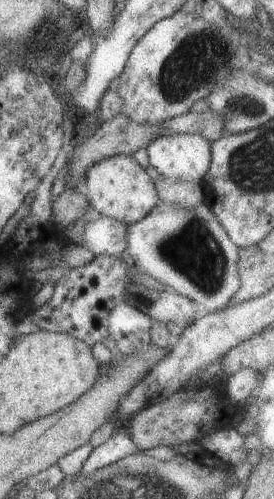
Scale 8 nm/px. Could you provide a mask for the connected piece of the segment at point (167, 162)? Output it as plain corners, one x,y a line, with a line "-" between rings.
164,134
145,149
150,166
164,178
201,183
210,168
210,141
200,134

